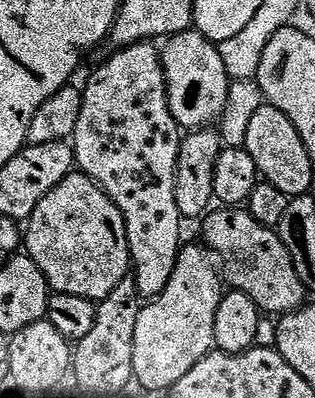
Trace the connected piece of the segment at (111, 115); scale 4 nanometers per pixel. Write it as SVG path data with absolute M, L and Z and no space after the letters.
M144 43L112 52L112 57L88 79L87 89L82 90L81 119L77 119L73 138L78 172L100 185L125 219L135 286L143 299L159 297L161 291L169 287L169 279L173 279L173 271L179 262L185 226L174 194L181 130L169 111L163 59L160 50L155 48L154 44Z

